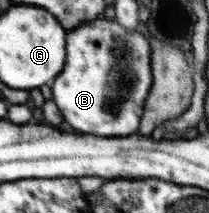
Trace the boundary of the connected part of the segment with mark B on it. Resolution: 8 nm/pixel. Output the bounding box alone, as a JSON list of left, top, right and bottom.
[51,16,153,138]

